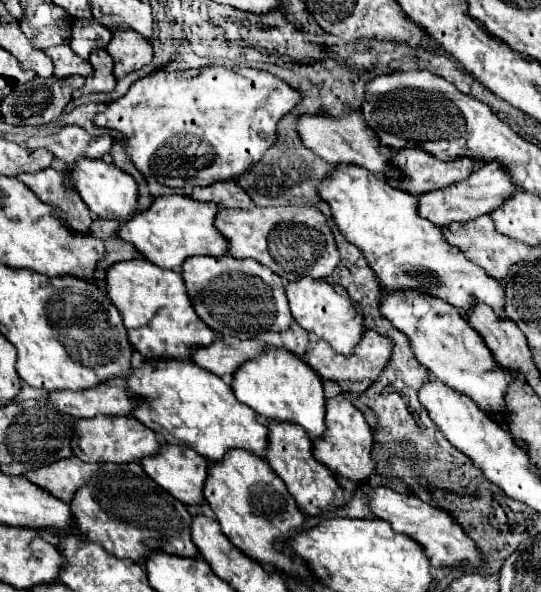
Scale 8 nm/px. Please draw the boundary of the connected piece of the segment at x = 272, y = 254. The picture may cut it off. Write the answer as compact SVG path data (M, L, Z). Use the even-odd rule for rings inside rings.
M255 206L249 210L219 208L215 226L231 242L229 254L233 258L253 258L259 264L271 268L275 274L279 274L283 282L295 282L303 276L311 278L331 276L335 266L339 266L339 250L335 246L333 234L307 226L301 228L303 224L299 226L295 224L295 228L291 228L291 220L325 220L325 216L317 208L291 210L291 206L277 206L277 208Z

